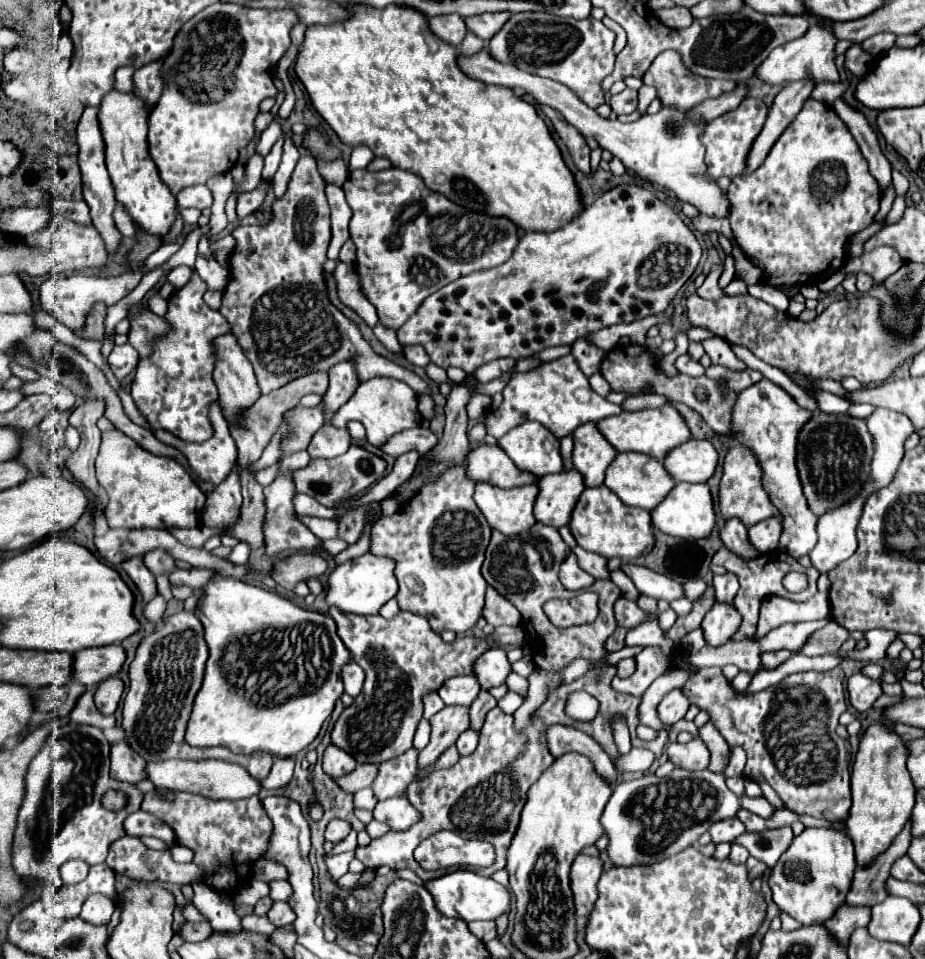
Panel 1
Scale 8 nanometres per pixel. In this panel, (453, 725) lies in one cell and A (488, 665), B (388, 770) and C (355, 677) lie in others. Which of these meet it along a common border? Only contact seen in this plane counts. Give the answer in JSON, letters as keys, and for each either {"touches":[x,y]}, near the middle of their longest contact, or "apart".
{"A":"apart","B":{"touches":[417,762]},"C":"apart"}

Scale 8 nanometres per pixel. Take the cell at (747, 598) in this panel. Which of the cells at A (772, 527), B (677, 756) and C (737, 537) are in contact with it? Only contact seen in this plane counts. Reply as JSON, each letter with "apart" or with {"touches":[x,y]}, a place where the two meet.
{"A":{"touches":[768,551]},"B":"apart","C":{"touches":[738,552]}}

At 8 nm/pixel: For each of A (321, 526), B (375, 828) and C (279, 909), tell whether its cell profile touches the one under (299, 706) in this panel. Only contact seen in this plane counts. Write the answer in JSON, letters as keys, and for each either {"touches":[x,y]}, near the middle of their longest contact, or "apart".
{"A":"apart","B":"apart","C":"apart"}

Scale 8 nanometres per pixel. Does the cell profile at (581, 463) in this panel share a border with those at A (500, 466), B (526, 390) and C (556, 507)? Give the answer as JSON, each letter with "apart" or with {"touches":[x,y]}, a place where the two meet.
{"A":"apart","B":{"touches":[583,423]},"C":{"touches":[581,475]}}

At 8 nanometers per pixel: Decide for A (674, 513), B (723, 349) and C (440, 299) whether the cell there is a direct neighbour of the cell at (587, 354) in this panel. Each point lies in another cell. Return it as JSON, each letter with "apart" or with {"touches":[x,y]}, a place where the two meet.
{"A":"apart","B":"apart","C":{"touches":[580,337]}}

